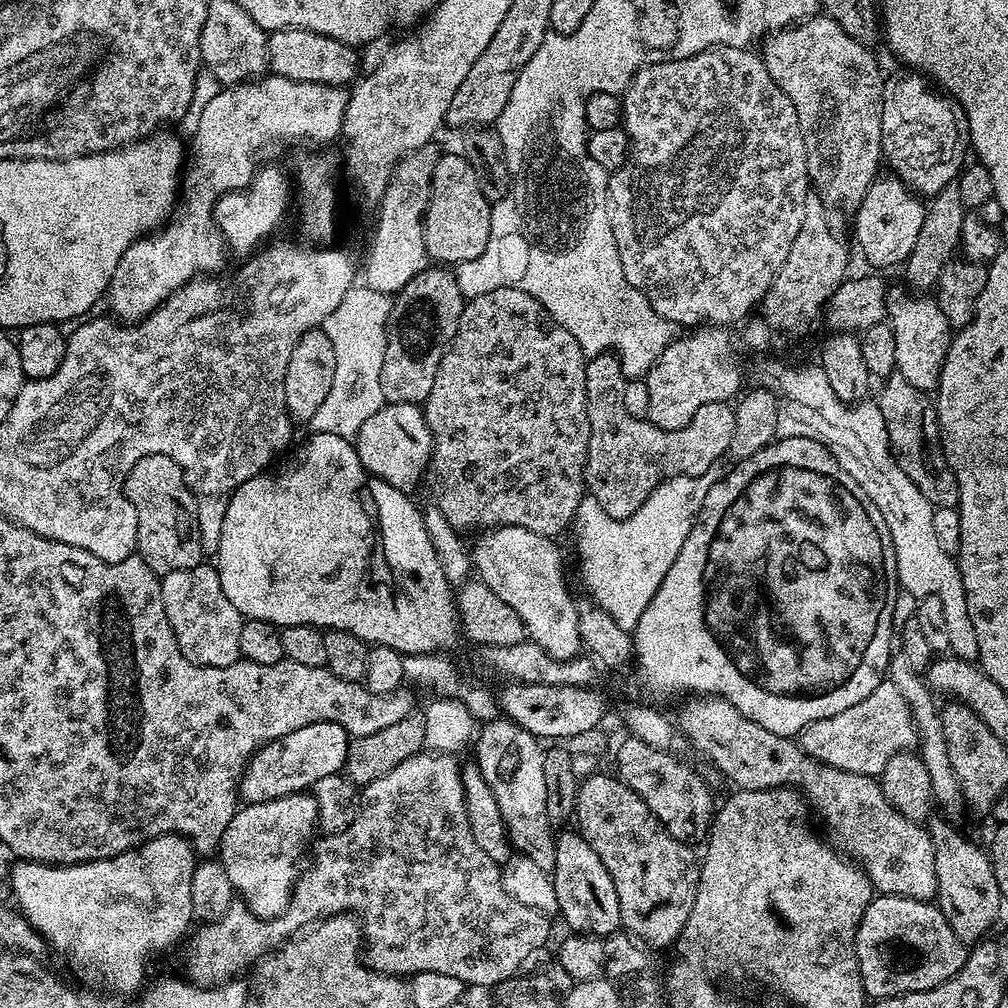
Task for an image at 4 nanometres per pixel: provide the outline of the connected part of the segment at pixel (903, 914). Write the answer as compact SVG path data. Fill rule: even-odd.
M873 895L856 931L858 970L865 997L872 1000L937 988L962 970L968 954L935 903L909 896Z

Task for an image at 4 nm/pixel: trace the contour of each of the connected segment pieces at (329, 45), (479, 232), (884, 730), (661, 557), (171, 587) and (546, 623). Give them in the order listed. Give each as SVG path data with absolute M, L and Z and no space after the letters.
M283 28L268 33L268 68L275 75L298 82L339 84L348 86L357 79L360 56L353 45L338 42L338 38L326 38L301 28Z
M459 154L441 155L434 166L432 197L424 215L425 253L444 266L455 266L478 258L492 237L490 218L493 207L493 201L488 200L478 187L478 178L474 178L470 162Z
M885 678L878 686L874 686L874 690L870 690L866 698L862 698L862 702L858 702L858 706L850 706L850 710L842 710L842 714L810 722L810 726L798 734L798 743L807 756L818 762L846 770L850 774L878 778L894 754L915 749L918 741L906 698L902 698L892 681Z
M717 466L706 470L706 474L664 480L629 520L610 518L592 495L585 495L574 521L580 576L584 579L585 590L592 595L589 596L591 603L610 614L622 630L631 633L638 626L642 610L646 610L646 606L650 606L650 598L658 594L662 578L666 578L666 572L674 566L674 558L678 558L682 542L686 542L690 530L696 525L706 494L710 494L724 474L725 469Z
M201 562L193 568L186 570L174 570L162 577L162 602L166 606L166 618L178 638L178 646L190 662L198 666L214 666L215 668L225 668L241 659L240 643L242 642L242 626L245 617L240 615L238 606L226 598L226 590L222 590L220 573L216 571L211 563Z
M518 526L484 530L470 548L472 567L481 584L490 586L518 618L522 618L527 639L542 646L546 654L559 660L579 657L582 652L578 600L568 589L564 560L550 536L534 534Z

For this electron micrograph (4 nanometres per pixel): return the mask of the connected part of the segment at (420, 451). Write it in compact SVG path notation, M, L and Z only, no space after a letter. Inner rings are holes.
M385 403L378 414L370 414L362 422L354 443L362 466L371 476L382 478L394 490L409 494L415 493L419 484L421 487L432 457L432 435L421 405Z

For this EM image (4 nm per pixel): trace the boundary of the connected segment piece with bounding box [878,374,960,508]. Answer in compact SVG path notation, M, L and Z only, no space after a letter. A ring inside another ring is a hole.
M899 374L889 376L879 387L878 403L882 418L886 418L892 455L900 463L900 469L910 478L910 482L914 482L914 486L918 486L918 490L922 490L922 494L926 494L933 508L956 508L960 502L958 482L940 443L940 425L936 422L933 397L918 390L918 386L910 386L910 382Z

